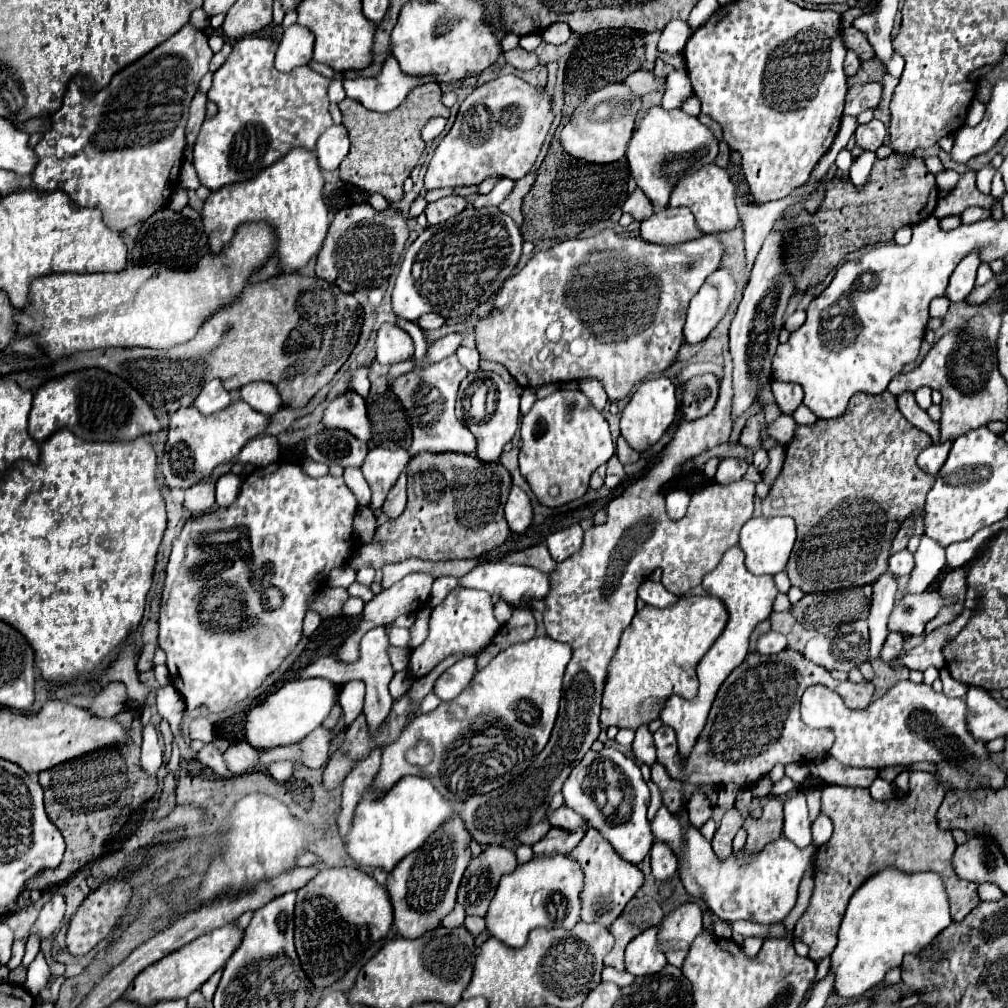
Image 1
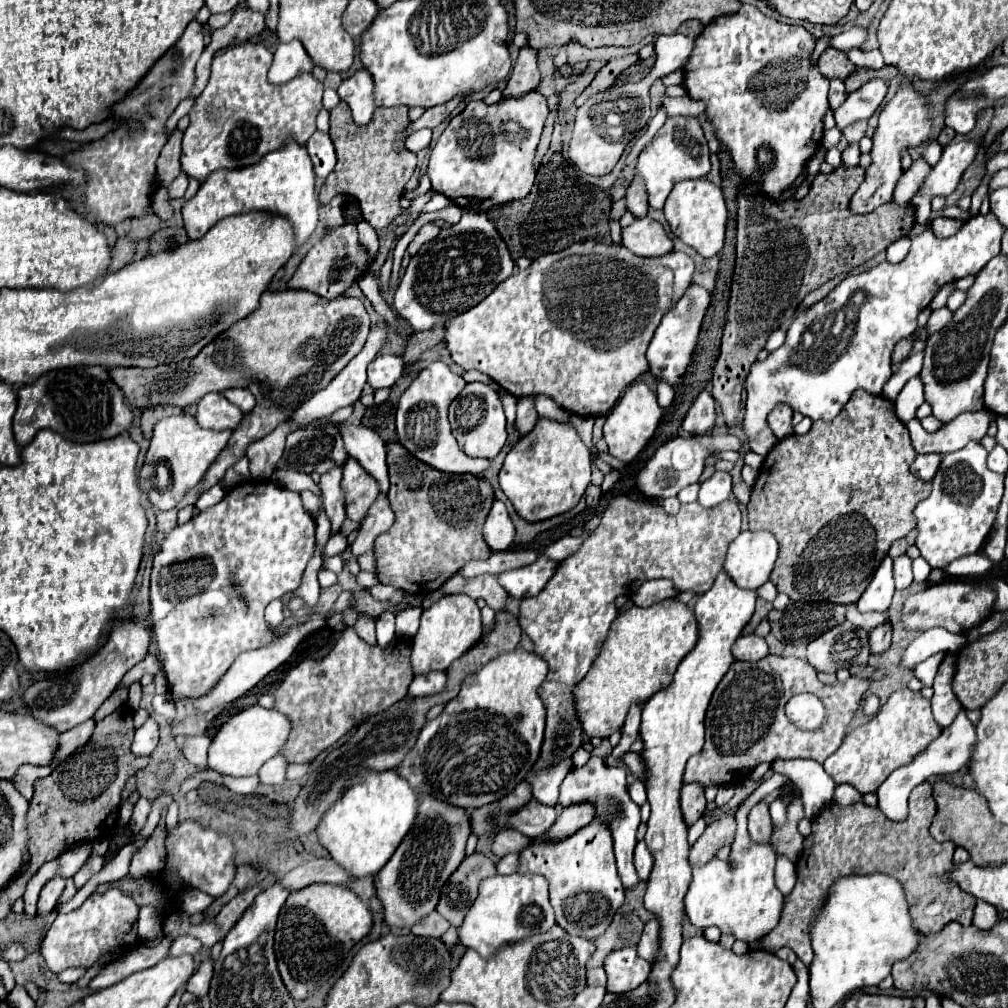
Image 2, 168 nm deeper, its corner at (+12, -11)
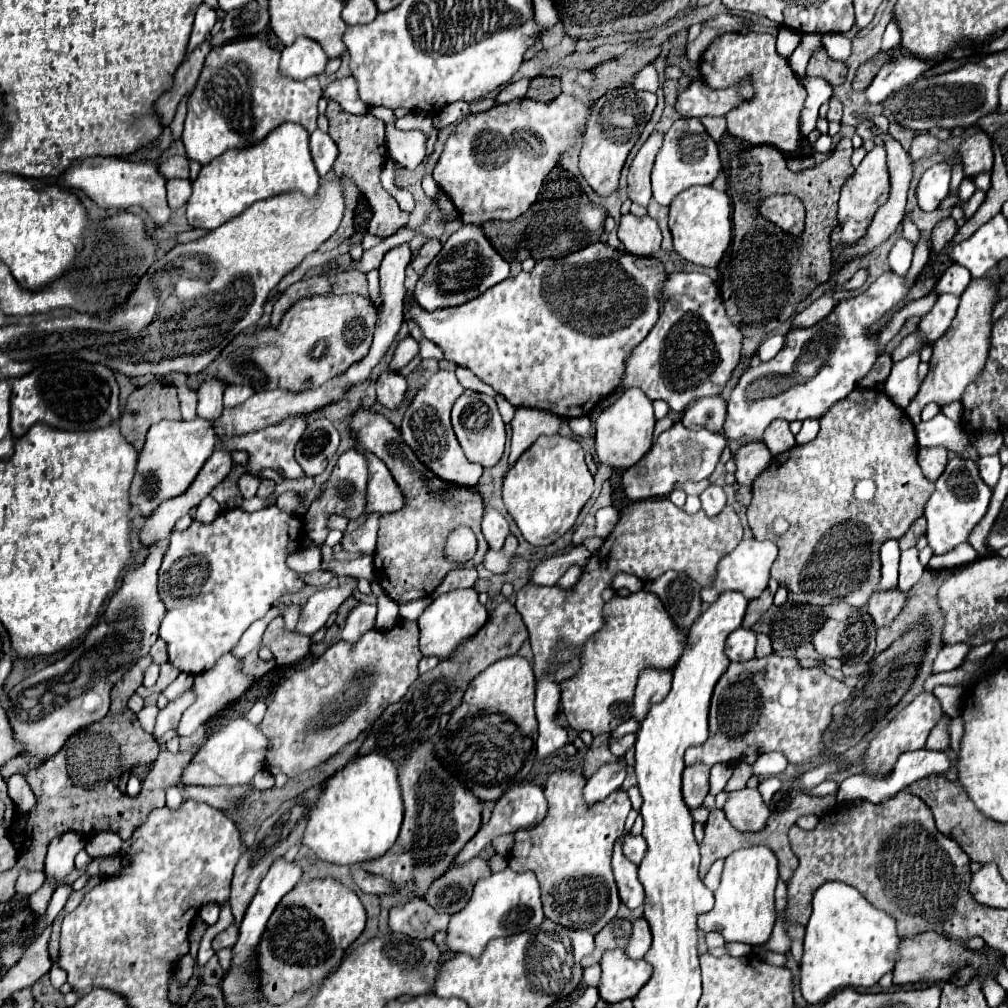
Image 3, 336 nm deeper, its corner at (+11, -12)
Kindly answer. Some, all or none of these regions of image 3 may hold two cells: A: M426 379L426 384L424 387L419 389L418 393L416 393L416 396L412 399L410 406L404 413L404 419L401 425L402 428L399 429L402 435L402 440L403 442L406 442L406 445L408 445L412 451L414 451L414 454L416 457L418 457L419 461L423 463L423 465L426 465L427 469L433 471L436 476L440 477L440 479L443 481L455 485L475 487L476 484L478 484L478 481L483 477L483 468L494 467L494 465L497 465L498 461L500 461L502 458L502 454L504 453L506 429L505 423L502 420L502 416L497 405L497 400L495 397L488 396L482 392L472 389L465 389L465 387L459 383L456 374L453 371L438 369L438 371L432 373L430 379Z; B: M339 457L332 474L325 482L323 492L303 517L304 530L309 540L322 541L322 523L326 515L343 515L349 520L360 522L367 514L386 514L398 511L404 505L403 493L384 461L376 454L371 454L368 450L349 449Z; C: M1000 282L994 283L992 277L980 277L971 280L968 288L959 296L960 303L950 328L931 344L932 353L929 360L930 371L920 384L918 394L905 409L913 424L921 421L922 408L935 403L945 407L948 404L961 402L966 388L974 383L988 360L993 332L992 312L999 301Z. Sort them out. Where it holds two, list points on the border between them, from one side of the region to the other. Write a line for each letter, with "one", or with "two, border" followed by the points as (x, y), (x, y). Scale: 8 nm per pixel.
A: two, border (465, 389), (453, 402), (450, 424), (463, 454), (471, 462), (479, 463), (483, 467)
B: two, border (362, 451), (367, 471), (364, 512), (366, 514)
C: one

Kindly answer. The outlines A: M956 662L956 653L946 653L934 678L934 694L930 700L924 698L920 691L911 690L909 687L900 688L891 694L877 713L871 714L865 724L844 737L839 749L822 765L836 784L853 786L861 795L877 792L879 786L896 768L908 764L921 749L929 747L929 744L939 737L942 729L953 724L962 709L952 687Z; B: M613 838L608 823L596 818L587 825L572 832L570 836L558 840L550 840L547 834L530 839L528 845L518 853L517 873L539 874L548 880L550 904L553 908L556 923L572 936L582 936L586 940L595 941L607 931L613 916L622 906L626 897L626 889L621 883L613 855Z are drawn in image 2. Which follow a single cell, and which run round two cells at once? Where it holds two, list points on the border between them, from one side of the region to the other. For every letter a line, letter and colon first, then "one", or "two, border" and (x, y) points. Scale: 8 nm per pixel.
A: two, border (930, 700), (932, 716), (942, 728)
B: one

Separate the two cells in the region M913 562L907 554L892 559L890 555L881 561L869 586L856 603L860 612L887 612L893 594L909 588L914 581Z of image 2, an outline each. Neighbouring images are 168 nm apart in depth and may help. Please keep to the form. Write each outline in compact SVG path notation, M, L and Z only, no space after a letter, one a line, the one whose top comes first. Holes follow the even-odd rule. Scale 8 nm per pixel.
M902 554L894 559L893 575L894 584L897 590L909 588L914 581L912 571L913 562L907 554Z
M890 555L885 556L869 586L856 603L860 612L887 612L896 591L893 566L894 559Z

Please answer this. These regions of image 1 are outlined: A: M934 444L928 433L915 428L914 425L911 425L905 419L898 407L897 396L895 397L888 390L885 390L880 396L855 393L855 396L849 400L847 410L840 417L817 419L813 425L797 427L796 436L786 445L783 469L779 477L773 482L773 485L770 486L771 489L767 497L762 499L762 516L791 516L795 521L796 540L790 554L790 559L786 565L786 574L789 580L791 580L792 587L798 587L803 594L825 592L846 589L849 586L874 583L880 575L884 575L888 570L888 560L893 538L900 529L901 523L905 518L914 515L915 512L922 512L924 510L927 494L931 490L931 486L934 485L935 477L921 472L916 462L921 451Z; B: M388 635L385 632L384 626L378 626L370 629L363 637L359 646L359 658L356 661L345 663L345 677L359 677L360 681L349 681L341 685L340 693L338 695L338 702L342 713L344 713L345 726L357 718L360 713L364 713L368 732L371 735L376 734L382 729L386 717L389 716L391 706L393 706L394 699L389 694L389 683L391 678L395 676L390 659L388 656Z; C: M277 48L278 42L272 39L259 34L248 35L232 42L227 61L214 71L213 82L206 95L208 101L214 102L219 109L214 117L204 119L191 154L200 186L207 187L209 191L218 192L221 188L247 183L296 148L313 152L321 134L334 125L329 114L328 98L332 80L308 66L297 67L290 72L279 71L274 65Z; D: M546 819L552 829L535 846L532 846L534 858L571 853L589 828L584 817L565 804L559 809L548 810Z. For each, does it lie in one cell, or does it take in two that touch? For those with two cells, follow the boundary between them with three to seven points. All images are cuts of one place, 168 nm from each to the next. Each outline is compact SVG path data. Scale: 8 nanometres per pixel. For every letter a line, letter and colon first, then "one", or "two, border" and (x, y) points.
A: one
B: two, border (360, 681), (362, 680), (365, 685), (362, 711)
C: one
D: two, border (552, 828), (557, 827), (565, 831), (582, 829), (584, 832)

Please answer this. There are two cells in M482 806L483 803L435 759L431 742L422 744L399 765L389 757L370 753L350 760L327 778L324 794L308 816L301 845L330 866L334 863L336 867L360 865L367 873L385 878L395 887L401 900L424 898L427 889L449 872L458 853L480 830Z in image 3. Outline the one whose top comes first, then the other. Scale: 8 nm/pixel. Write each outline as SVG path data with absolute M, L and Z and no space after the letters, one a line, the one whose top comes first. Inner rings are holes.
M431 742L422 744L417 751L406 756L406 759L403 759L398 766L400 788L405 807L400 834L389 852L386 852L376 861L366 862L363 864L363 868L371 875L385 878L386 882L395 887L396 894L401 900L411 899L411 897L424 898L427 889L432 886L434 881L449 872L458 853L480 830L483 803L470 790L463 788L461 781L447 772L447 769L435 759Z
M370 753L350 760L344 768L336 770L327 778L324 794L310 811L301 845L311 849L322 862L329 862L330 866L336 863L336 867L363 866L366 862L376 861L389 852L400 834L405 813L398 769L399 766L389 757Z

